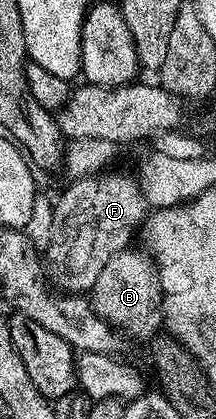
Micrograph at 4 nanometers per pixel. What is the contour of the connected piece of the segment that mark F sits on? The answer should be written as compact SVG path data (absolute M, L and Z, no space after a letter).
M106 169L95 175L82 175L74 178L73 184L61 196L56 196L53 205L55 213L53 236L49 246L44 248L43 255L47 260L47 271L52 282L62 292L92 292L99 273L103 273L103 265L107 265L107 261L111 261L115 253L126 250L132 244L129 242L135 239L135 232L145 221L147 202L145 195L141 192L140 182L134 176L132 179L129 175L120 175L119 172L113 170Z

